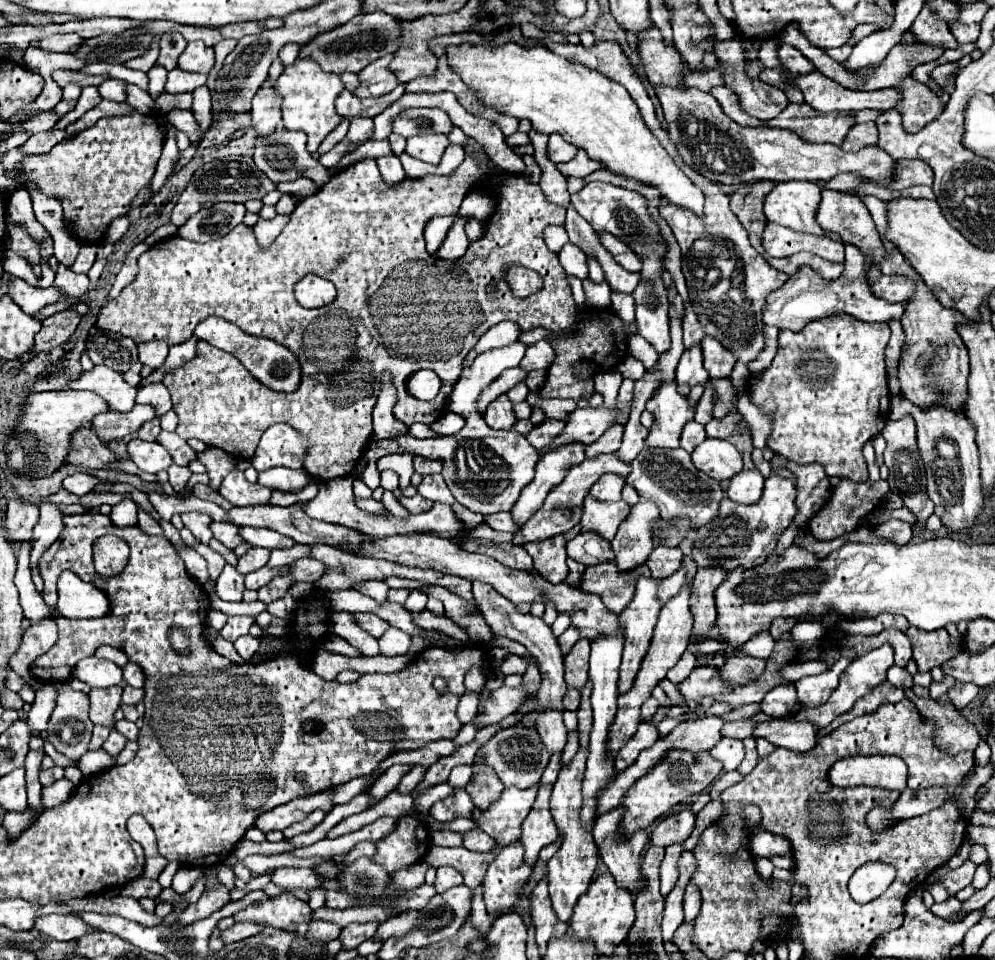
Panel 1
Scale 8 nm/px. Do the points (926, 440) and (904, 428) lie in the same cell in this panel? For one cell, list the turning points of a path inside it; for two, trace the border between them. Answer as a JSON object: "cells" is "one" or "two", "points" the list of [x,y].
{"cells":"two","points":[[889,420],[899,420],[906,416],[911,416],[915,420],[917,447],[919,455],[923,458],[927,480],[927,495],[934,503],[934,513]]}

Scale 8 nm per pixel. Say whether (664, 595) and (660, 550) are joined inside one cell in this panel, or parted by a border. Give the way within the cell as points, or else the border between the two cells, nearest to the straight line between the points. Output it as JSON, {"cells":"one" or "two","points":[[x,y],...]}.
{"cells":"two","points":[[660,582],[664,578],[670,577],[673,573],[676,573],[683,566]]}

